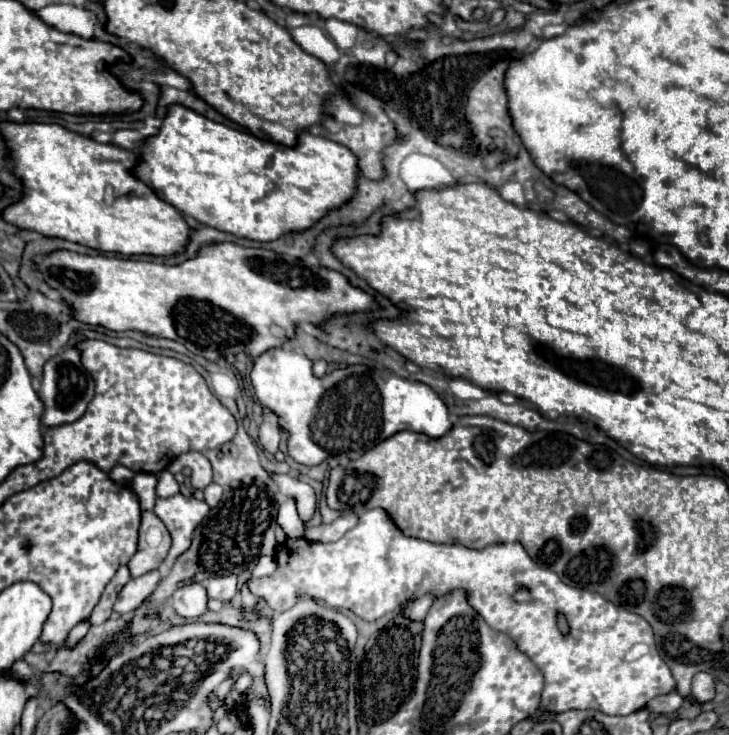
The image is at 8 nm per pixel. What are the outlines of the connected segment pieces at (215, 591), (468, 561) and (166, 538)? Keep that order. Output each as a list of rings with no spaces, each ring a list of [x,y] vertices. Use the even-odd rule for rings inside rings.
[[[214,576],[208,582],[206,590],[208,590],[208,596],[210,598],[218,598],[222,602],[230,602],[238,594],[236,576]]]
[[[384,508],[366,510],[360,514],[354,530],[348,530],[340,540],[322,544],[310,542],[306,538],[288,538],[284,530],[276,526],[276,572],[264,578],[250,578],[248,588],[254,596],[266,600],[274,612],[284,612],[296,604],[300,596],[322,600],[326,606],[336,610],[350,610],[356,616],[372,622],[380,616],[406,606],[422,594],[434,594],[436,598],[454,588],[464,588],[468,592],[470,606],[498,632],[508,634],[520,652],[524,652],[542,672],[542,708],[550,712],[566,710],[586,710],[596,708],[604,714],[626,716],[648,704],[650,698],[660,694],[670,694],[676,690],[676,680],[670,668],[658,654],[652,626],[638,614],[628,612],[610,600],[602,598],[598,592],[588,592],[582,588],[572,588],[564,584],[556,572],[550,568],[540,568],[526,550],[514,544],[486,546],[484,550],[470,550],[462,544],[432,544],[406,536],[394,520],[384,512]],[[526,586],[532,594],[532,602],[514,602],[510,596],[516,588]],[[556,614],[564,614],[570,624],[570,634],[562,636],[556,626]]]
[[[144,512],[138,550],[128,562],[130,574],[142,576],[150,570],[156,570],[162,564],[162,560],[166,558],[168,548],[170,548],[170,534],[168,534],[166,526],[154,512]]]

